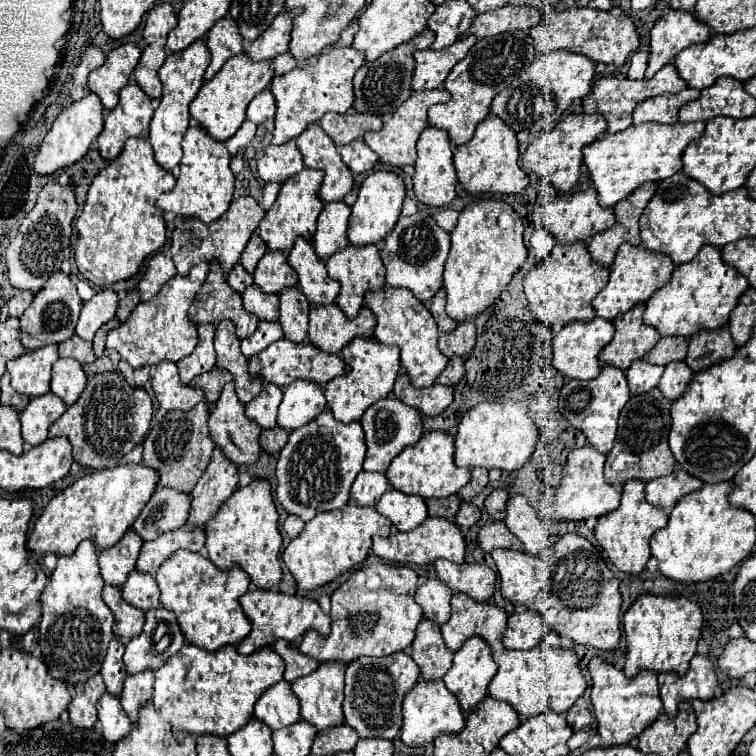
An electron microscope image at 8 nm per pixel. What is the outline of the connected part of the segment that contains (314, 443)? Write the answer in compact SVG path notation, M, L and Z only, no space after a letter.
M324 410L312 424L290 434L276 466L276 500L282 508L310 522L320 512L338 510L350 500L350 486L362 470L364 462L364 430L360 424L340 424L332 420L332 412Z

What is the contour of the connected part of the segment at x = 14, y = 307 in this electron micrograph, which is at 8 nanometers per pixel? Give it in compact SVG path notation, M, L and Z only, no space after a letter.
M16 292L16 294L8 300L8 314L20 318L20 316L24 314L24 310L30 306L32 298L34 298L34 296L32 296L30 292Z

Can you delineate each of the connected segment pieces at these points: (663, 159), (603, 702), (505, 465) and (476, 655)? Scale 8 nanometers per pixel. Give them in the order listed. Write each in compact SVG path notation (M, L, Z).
M704 122L690 124L642 124L628 126L616 134L604 134L588 148L584 148L584 164L588 166L590 180L598 192L598 204L612 208L616 202L630 196L644 182L656 182L680 172L680 156L684 148L704 132Z
M592 658L588 664L588 672L592 676L590 700L594 706L594 714L598 718L598 734L602 738L604 748L630 744L644 732L644 728L656 722L662 710L662 700L658 696L660 688L658 688L658 676L654 672L640 672L640 676L628 680L624 672L602 662L602 658Z
M482 402L468 410L458 424L454 438L454 462L464 468L498 468L506 472L520 470L532 456L538 442L538 426L528 418L528 408L522 402Z
M472 638L454 654L452 668L444 674L446 688L458 698L464 712L478 708L480 700L488 696L488 684L496 674L492 648L480 638Z

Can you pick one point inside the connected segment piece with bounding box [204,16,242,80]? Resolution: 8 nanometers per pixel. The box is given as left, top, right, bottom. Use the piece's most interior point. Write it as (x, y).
(224, 41)

